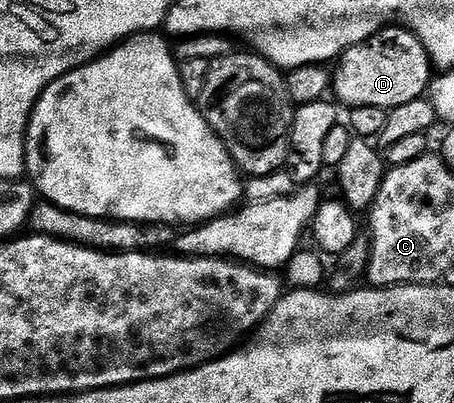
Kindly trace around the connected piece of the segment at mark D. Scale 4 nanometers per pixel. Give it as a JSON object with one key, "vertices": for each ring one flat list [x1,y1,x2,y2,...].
{"vertices":[[385,27,367,41,346,49,343,56,338,58,335,67,334,96,351,109,381,107,390,111,401,107,401,103,413,103,413,99,428,92,433,80,431,56,425,51,421,39,417,39,415,33,402,27]]}

